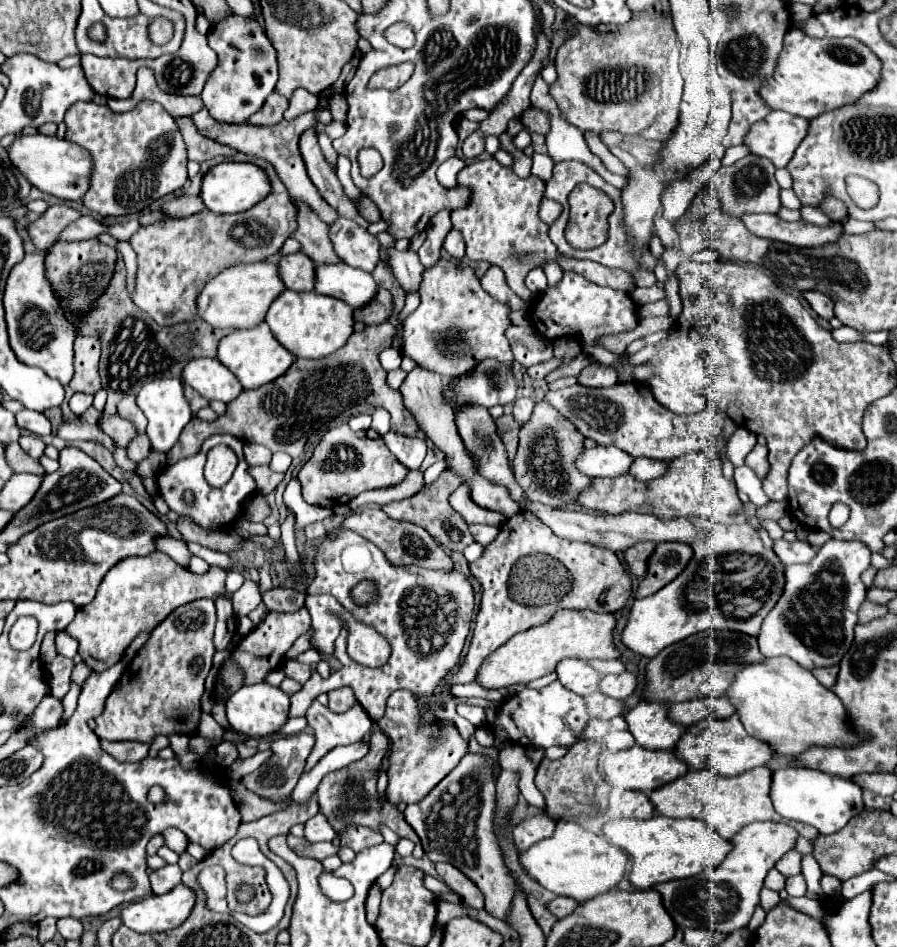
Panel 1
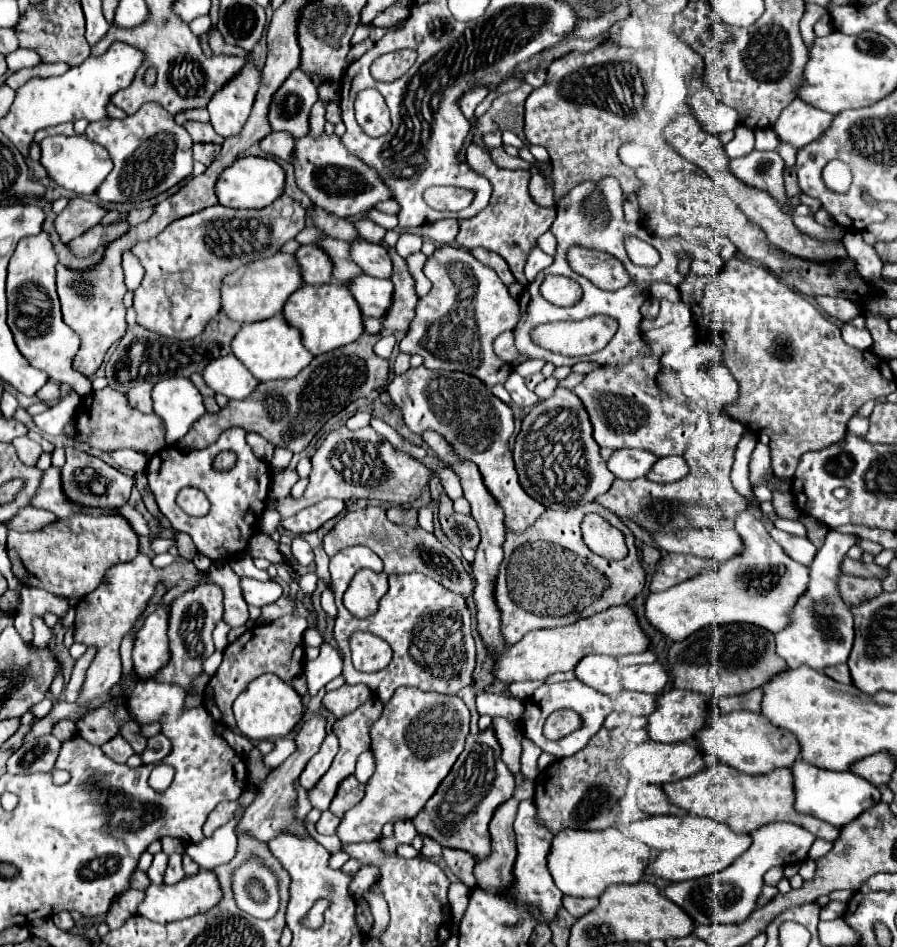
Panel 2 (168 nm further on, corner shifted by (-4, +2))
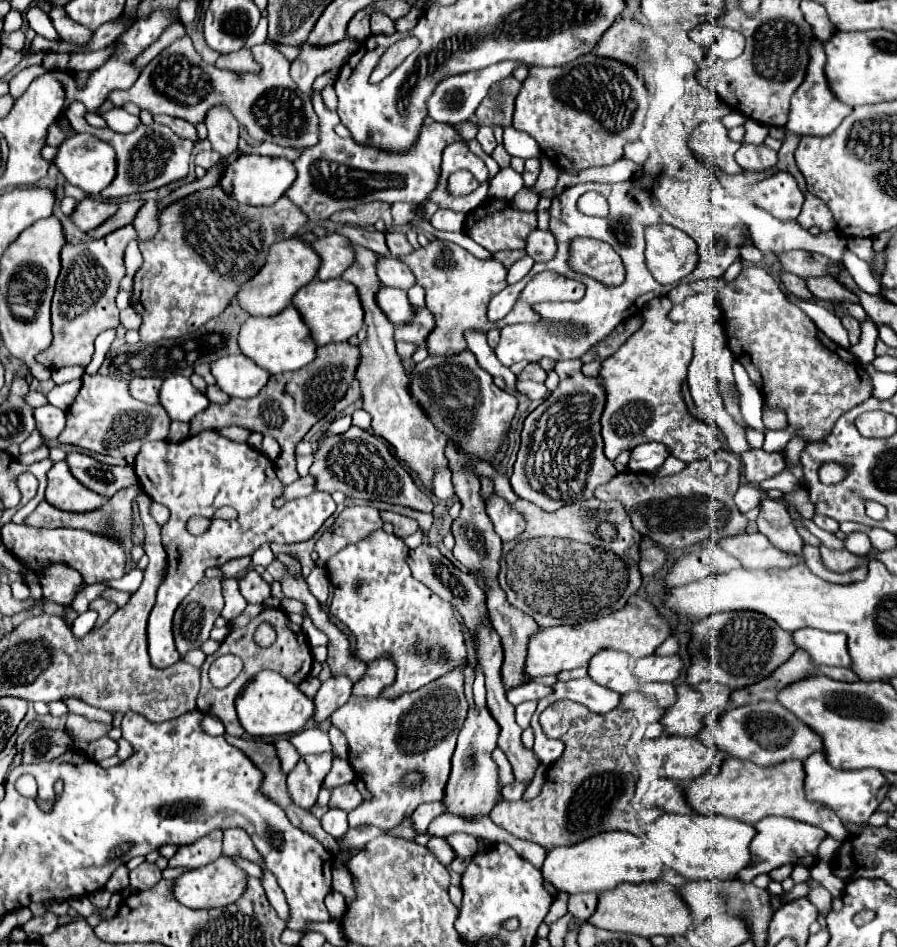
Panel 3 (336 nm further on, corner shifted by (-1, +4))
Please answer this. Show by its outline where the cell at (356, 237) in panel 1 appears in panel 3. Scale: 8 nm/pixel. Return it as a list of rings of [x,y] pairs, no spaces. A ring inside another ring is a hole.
[[[381,256],[377,260],[377,276],[383,286],[393,286],[401,290],[409,290],[415,284],[415,278],[407,264],[389,256]]]

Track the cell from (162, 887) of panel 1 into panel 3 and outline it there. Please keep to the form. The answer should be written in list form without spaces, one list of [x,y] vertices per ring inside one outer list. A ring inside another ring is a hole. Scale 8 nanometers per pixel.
[[[216,829],[203,840],[191,844],[191,846],[181,846],[173,858],[169,858],[169,868],[185,866],[189,870],[205,866],[221,856],[221,842],[223,842],[223,830]]]

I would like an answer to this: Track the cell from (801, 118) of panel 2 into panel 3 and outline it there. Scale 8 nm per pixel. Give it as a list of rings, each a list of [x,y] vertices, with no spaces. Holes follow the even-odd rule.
[[[813,40],[809,54],[811,54],[811,60],[807,64],[807,76],[805,76],[803,84],[797,88],[795,96],[791,98],[791,110],[789,110],[789,120],[787,120],[785,128],[799,136],[827,136],[841,124],[841,120],[845,116],[851,114],[851,108],[847,104],[839,102],[827,86],[827,80],[823,74],[823,64],[825,64],[823,44]]]

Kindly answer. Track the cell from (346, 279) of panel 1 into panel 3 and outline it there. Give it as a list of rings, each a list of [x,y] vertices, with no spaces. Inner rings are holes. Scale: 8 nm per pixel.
[[[381,286],[377,296],[375,296],[379,308],[383,310],[383,314],[391,320],[391,324],[401,326],[407,324],[413,316],[413,306],[407,300],[407,292],[399,290],[399,288],[387,288]]]

